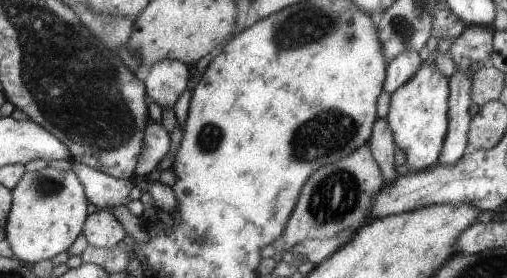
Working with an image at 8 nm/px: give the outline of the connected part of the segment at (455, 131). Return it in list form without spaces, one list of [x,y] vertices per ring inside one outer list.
[[[455,70],[450,78],[450,97],[447,101],[447,135],[443,151],[438,157],[439,164],[450,166],[464,156],[467,131],[470,123],[470,72]]]

